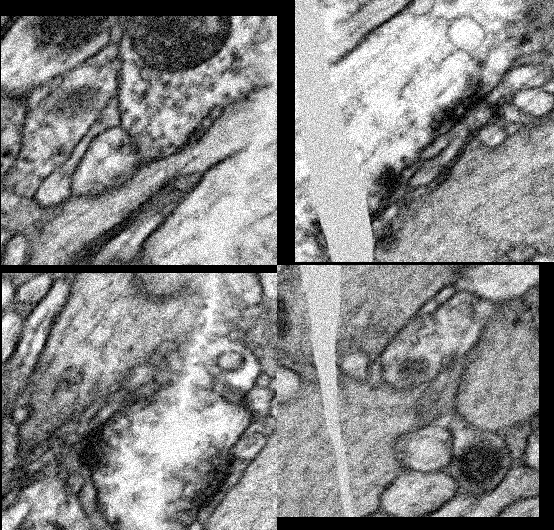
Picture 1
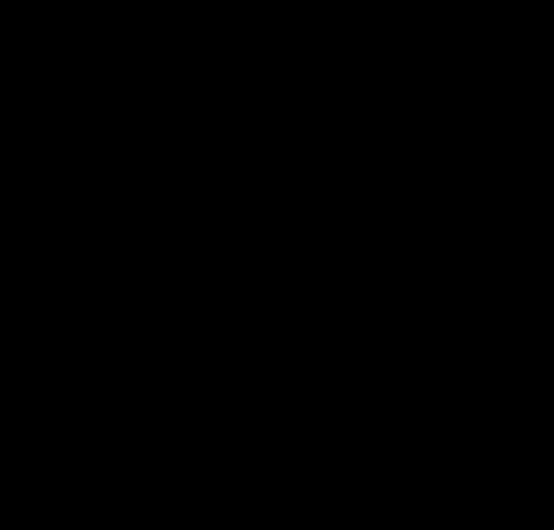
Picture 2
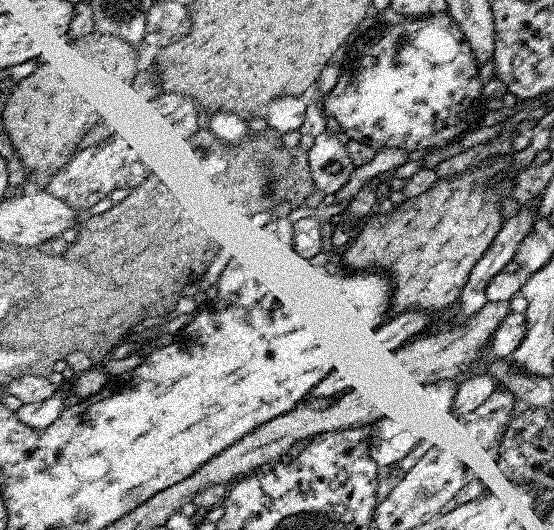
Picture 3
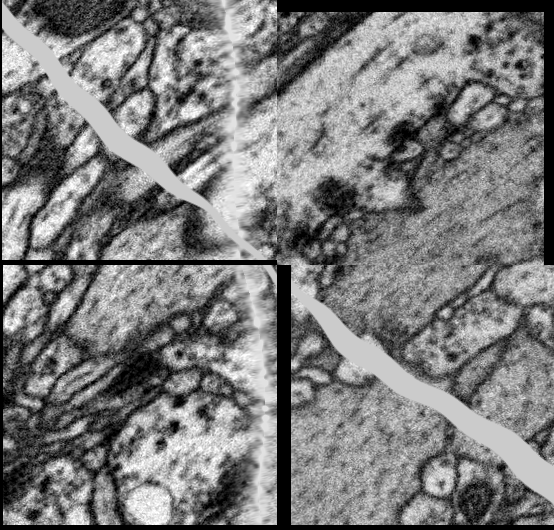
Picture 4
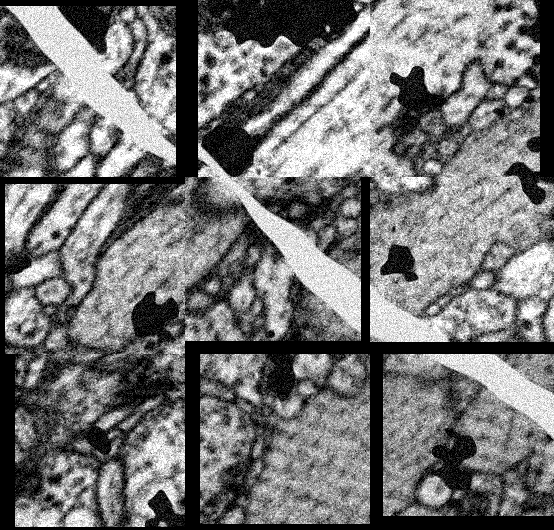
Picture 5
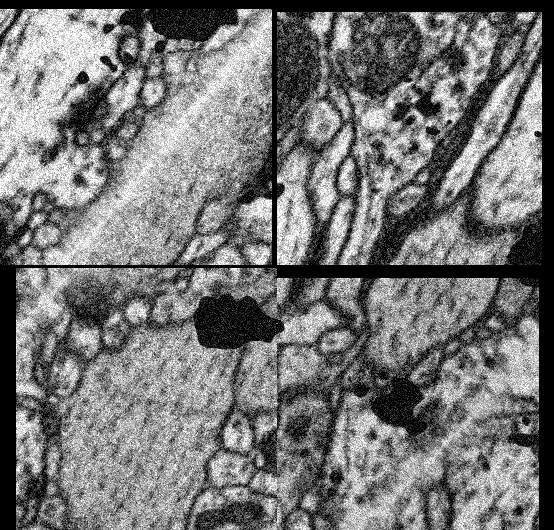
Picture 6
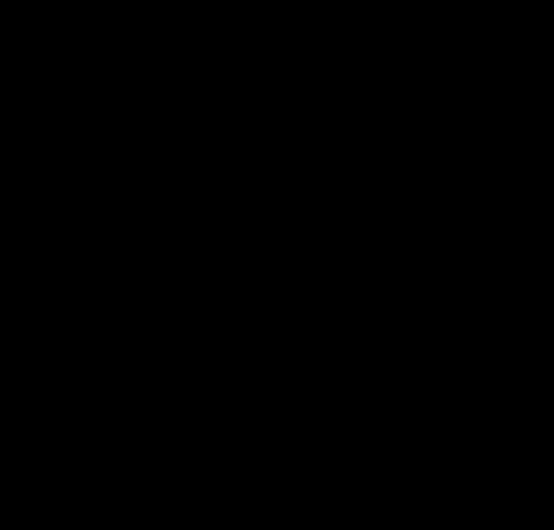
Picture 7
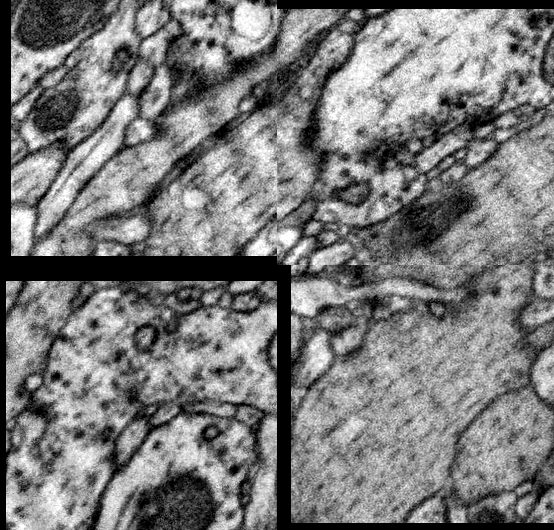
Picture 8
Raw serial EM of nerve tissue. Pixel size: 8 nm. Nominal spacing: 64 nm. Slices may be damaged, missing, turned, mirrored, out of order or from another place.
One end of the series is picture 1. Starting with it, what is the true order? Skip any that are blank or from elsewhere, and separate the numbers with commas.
1, 3, 4, 5, 6, 8

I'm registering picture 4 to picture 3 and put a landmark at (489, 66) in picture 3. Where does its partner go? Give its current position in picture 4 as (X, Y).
(97, 489)

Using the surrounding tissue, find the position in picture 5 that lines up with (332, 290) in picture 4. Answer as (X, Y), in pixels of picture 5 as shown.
(296, 309)

